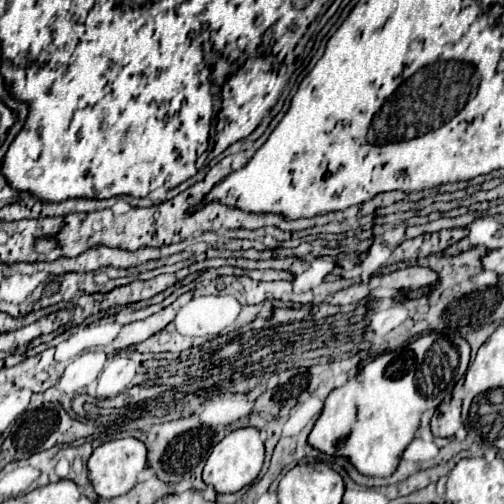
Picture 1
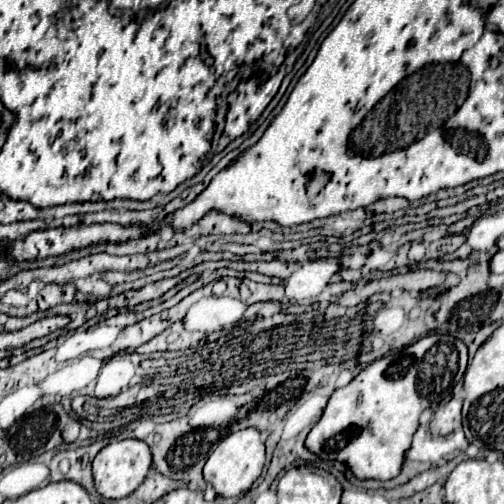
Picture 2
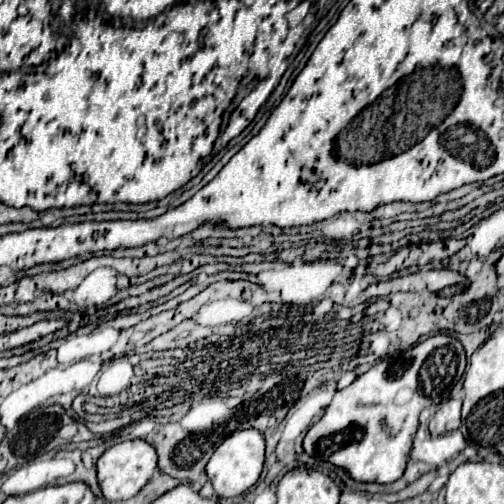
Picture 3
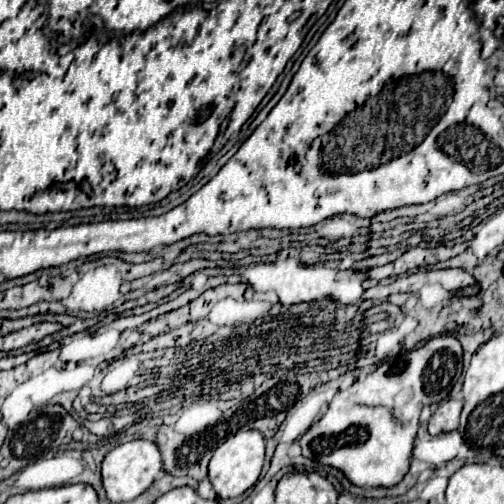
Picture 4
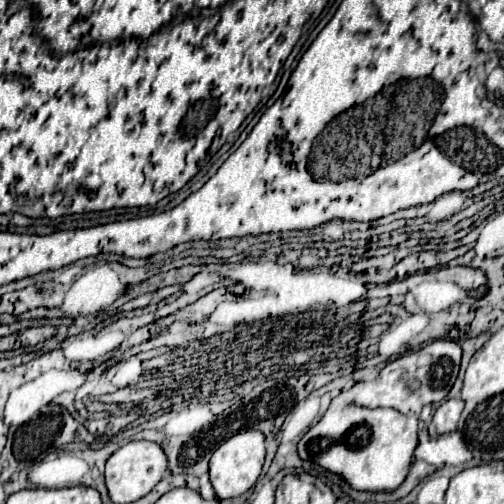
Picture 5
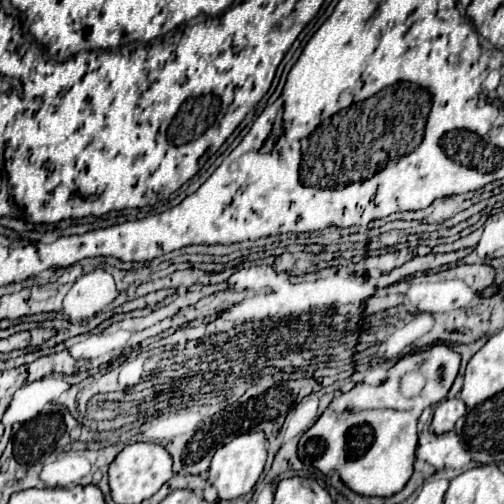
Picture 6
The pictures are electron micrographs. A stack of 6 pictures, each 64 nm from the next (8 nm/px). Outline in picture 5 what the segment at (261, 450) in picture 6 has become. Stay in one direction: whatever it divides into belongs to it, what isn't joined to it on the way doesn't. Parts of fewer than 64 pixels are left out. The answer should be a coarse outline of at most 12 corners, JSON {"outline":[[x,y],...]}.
{"outline":[[238,432],[216,448],[218,498],[248,492],[264,466],[265,438]]}

